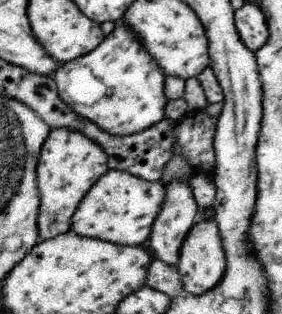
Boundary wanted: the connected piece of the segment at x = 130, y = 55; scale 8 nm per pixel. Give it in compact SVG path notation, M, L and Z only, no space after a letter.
M117 21L115 29L95 51L71 63L63 63L51 77L57 83L63 103L67 103L79 117L89 119L111 135L137 135L165 119L167 73L163 73L125 23Z

